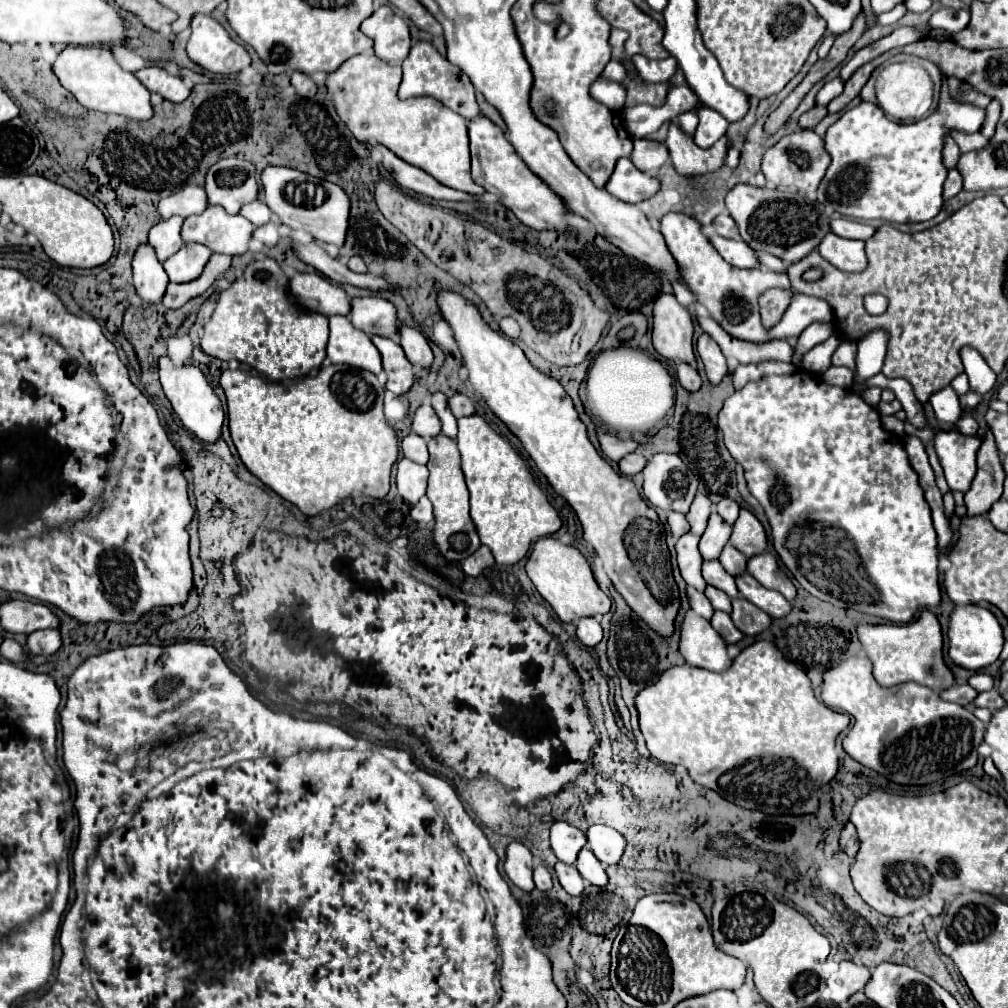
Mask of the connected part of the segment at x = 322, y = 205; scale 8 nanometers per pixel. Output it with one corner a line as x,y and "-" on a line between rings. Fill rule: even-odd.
270,166
260,176
264,202
280,218
280,222
292,230
306,230
316,240
342,246
344,232
348,228
348,196
344,190
332,182
312,178
310,174

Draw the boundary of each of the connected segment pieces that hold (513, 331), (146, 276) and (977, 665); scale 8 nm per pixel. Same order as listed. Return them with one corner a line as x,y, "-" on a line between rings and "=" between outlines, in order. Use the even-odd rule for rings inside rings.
502,318
500,322
498,322
498,326
500,326
500,330
508,336
508,338
518,338
520,336
520,328
518,328
518,324
516,324
516,320
514,318
=
142,244
132,260
134,270
134,288
138,296
142,298
144,306
158,304
166,292
168,276
162,268
162,264
156,260
156,254
148,244
=
974,604
954,608
954,612
950,616
948,638
950,638
948,654
950,654
952,662
962,668
968,668
968,670
980,670
980,668
994,664
1004,648
1004,634
1002,634
1002,626
996,620
996,616
990,610
974,606

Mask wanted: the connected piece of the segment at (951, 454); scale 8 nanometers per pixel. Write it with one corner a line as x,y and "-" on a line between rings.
948,430
936,434
934,444
950,490
968,492
976,474
976,452
982,440
978,436
964,436
958,430

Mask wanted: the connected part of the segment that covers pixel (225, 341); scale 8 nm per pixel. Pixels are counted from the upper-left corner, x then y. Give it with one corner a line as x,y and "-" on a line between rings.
272,258
250,264
244,270
244,274
238,280
234,280
234,284
228,290
220,294
216,310
210,322
204,324
204,334
200,338
200,346
208,356
214,356
224,362
228,360
244,362
272,382
302,378
310,374
310,370
320,368
326,358
326,342
328,342
328,318
316,312
302,310
298,308
298,304
290,300
288,276

